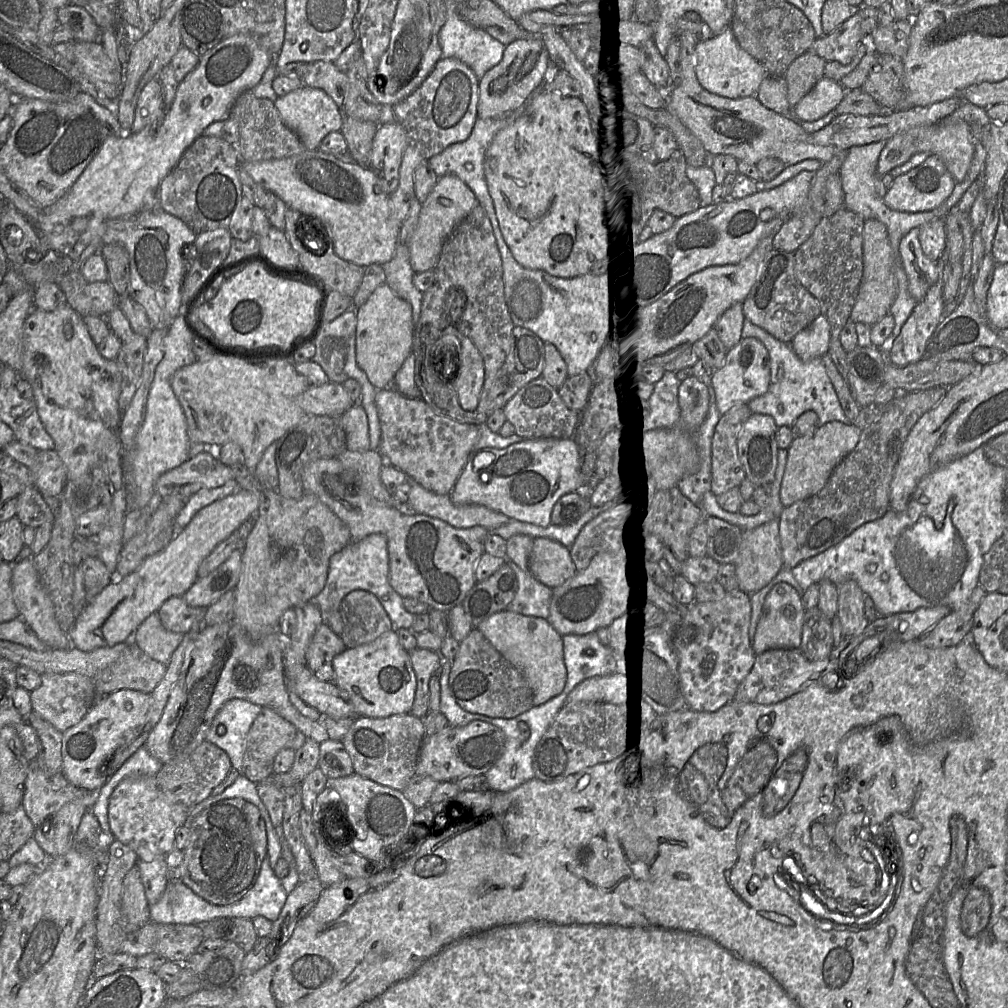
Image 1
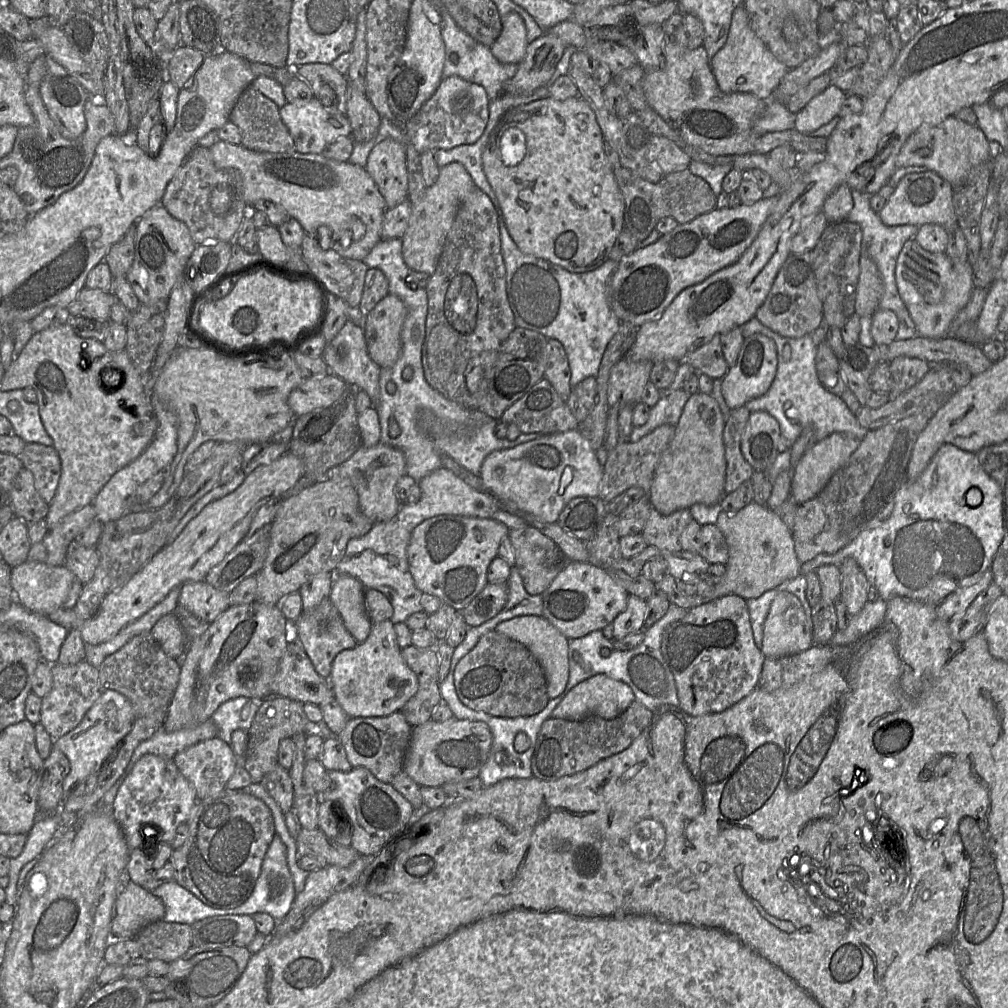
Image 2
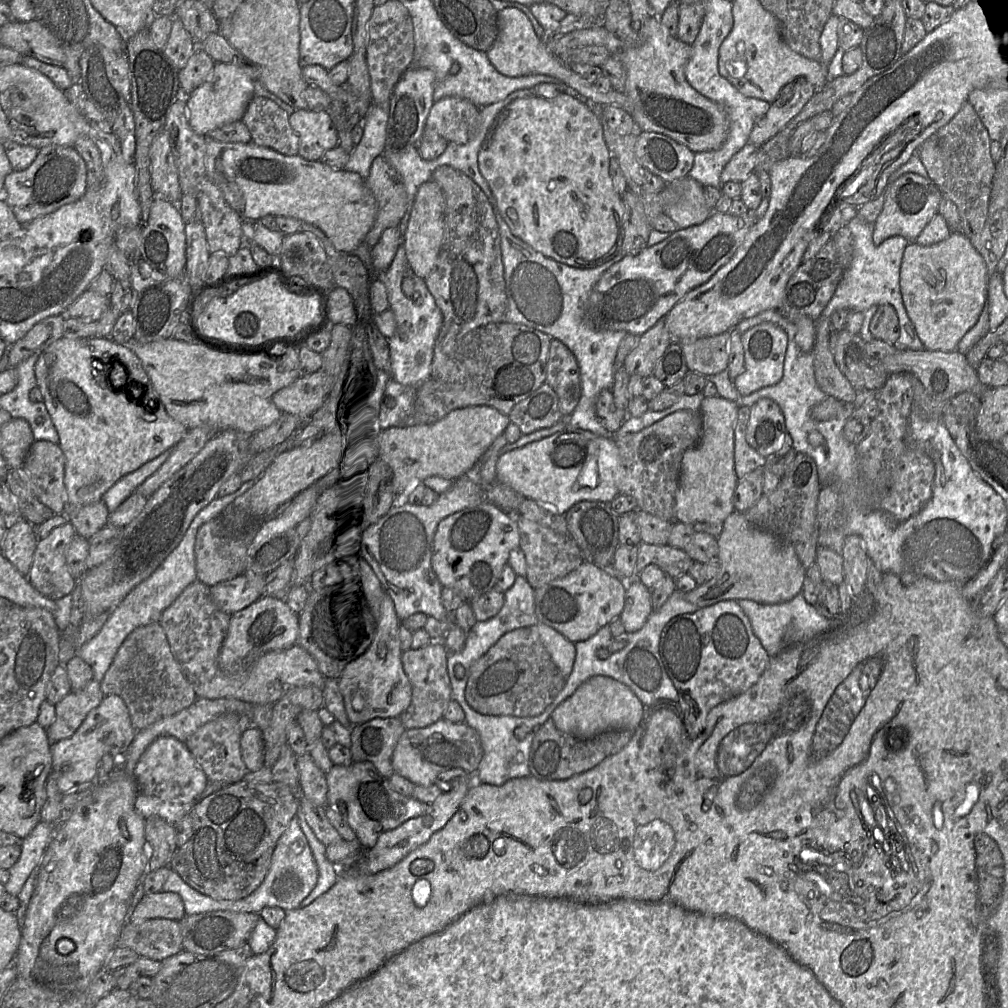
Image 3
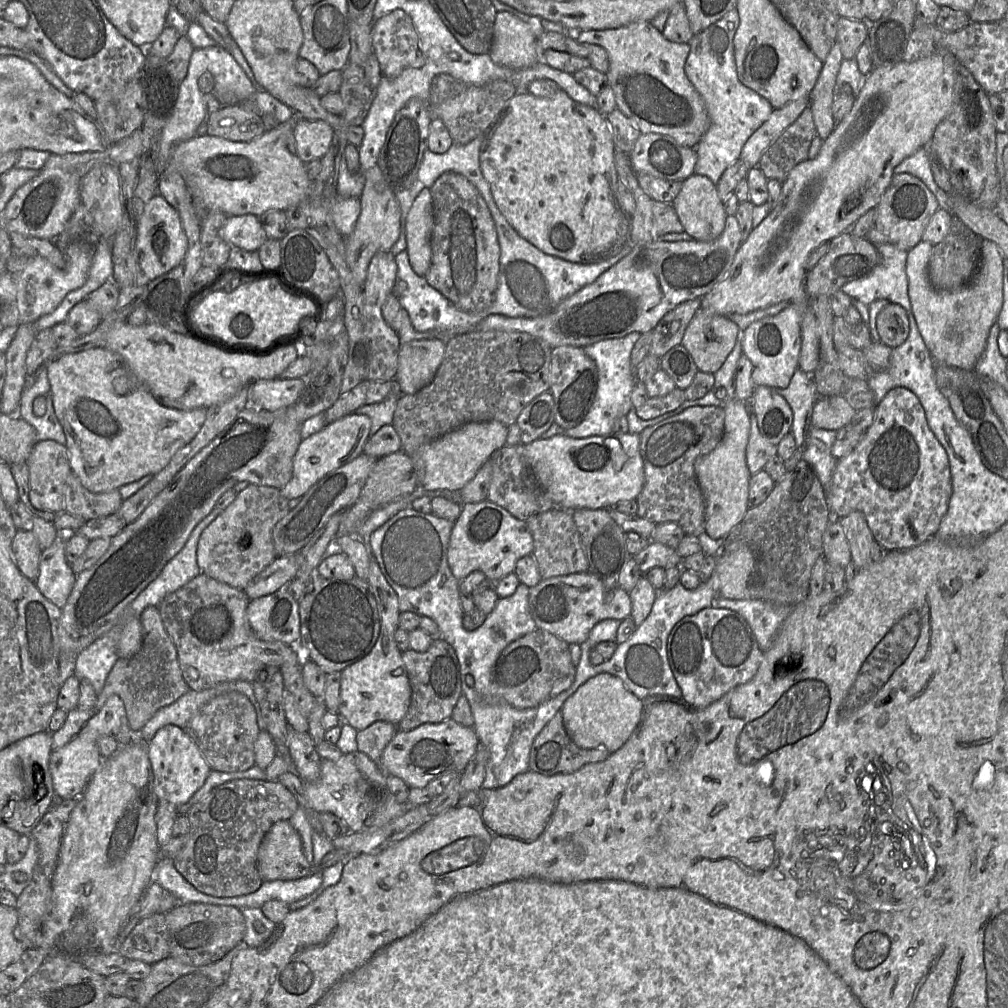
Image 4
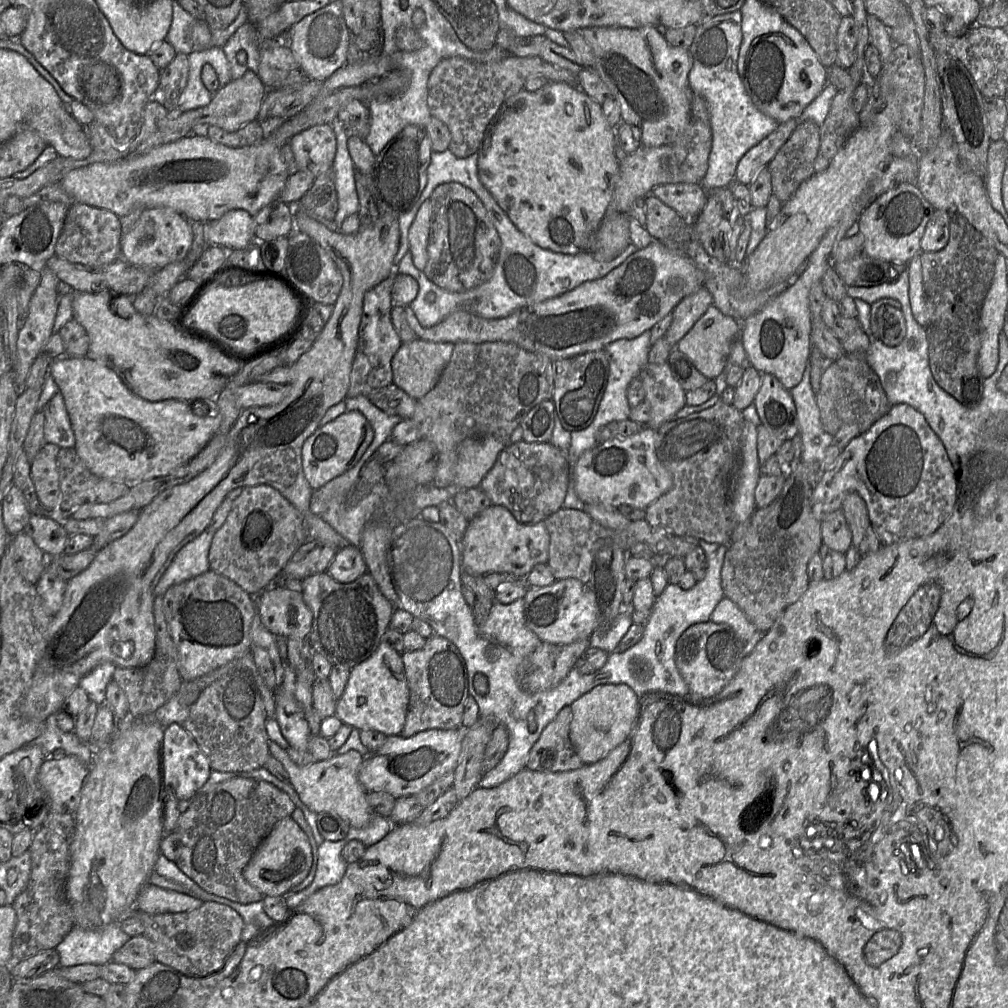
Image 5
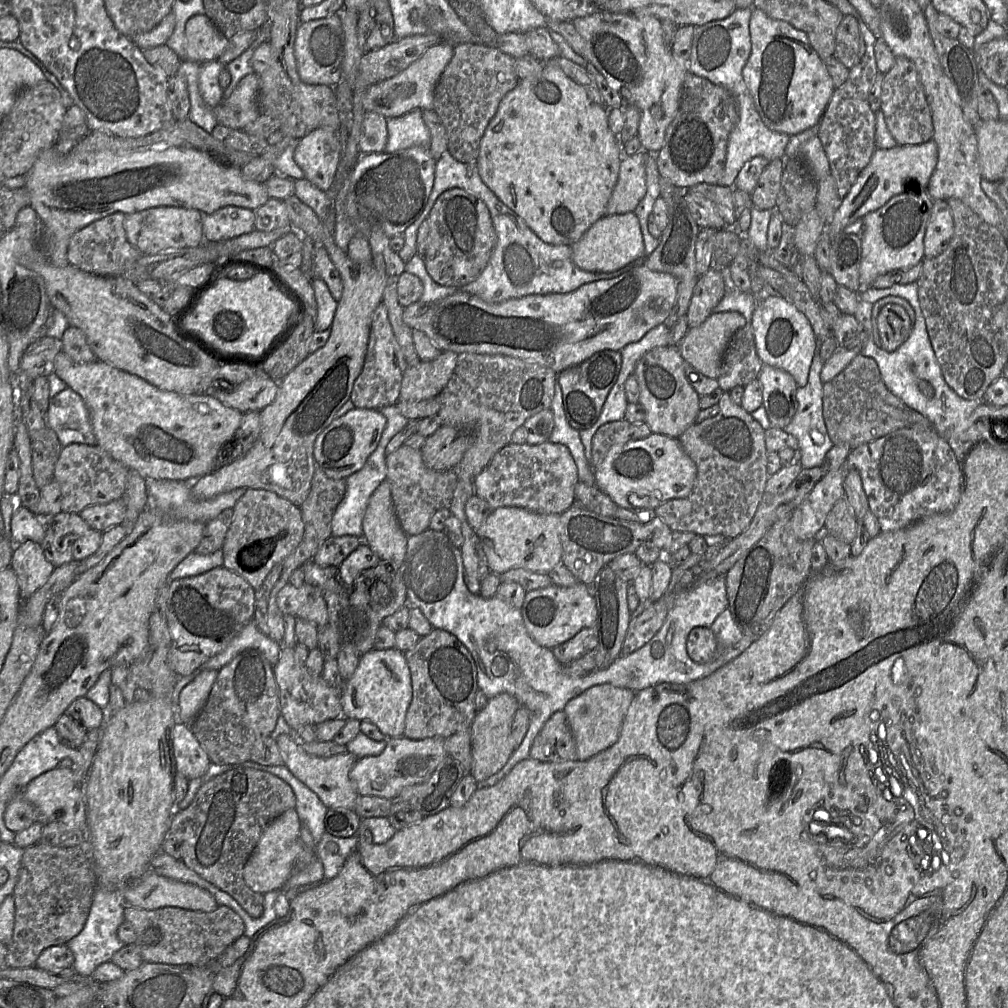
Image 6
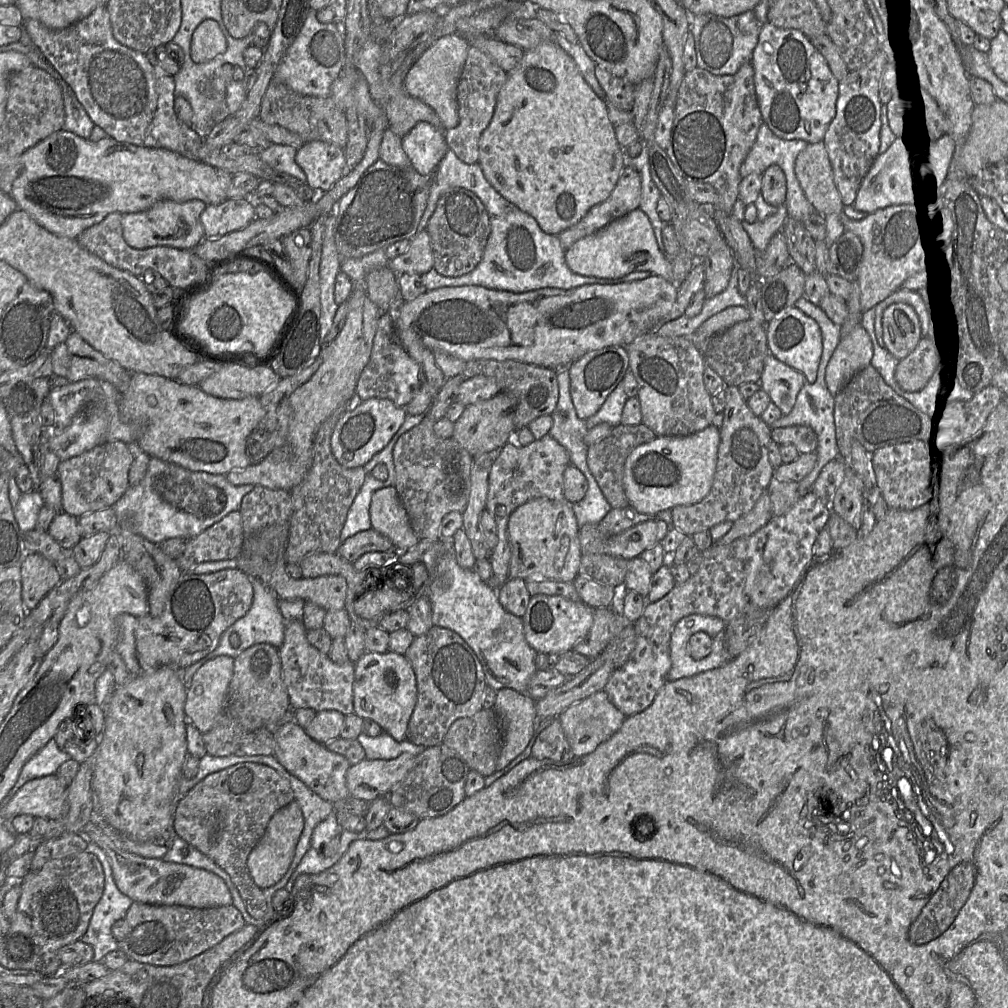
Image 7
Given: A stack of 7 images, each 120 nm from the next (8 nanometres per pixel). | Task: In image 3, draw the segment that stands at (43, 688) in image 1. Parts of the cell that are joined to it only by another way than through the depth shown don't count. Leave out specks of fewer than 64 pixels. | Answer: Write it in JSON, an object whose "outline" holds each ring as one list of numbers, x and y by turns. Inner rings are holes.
{"outline":[[92,679,85,688,70,691,55,704,55,719,48,727,48,737,52,745,71,737,85,720,87,714,98,707,103,695,100,683]]}

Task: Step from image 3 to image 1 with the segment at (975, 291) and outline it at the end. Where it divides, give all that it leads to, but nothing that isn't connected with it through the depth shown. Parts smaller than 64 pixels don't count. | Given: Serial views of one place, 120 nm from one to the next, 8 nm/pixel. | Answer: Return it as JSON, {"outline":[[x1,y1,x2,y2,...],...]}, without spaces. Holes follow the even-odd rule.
{"outline":[[919,227,913,228,901,239,899,245,899,262,908,278,908,291,916,302,922,300,929,288,941,280,937,262,925,256,918,236]]}

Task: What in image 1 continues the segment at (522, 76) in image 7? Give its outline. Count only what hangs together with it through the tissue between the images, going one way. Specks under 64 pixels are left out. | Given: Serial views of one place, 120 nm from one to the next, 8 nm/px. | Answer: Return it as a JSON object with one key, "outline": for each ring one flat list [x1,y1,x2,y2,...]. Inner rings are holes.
{"outline":[[544,91,532,98,524,111,512,123,495,134,486,150,484,175,503,239,521,266,532,270,542,270,556,277,576,277,589,273,600,257,618,246,619,214,616,187,605,166,603,150,599,147,591,128,591,115,580,97,563,97,556,92]]}

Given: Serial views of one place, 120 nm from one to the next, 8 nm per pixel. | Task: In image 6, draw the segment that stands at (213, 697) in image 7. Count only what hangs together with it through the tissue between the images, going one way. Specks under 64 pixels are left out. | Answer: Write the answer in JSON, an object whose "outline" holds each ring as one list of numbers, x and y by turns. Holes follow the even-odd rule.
{"outline":[[205,670,183,688,178,705,179,722,189,724,197,717,207,702,218,672]]}

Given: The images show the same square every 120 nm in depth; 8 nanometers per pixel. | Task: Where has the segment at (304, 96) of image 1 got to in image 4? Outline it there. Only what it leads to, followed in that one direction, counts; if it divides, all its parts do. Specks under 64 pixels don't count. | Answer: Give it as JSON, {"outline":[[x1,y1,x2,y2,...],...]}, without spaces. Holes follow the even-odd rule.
{"outline":[[299,118,293,129,296,155,304,163,321,160,328,152,334,130,321,120]]}

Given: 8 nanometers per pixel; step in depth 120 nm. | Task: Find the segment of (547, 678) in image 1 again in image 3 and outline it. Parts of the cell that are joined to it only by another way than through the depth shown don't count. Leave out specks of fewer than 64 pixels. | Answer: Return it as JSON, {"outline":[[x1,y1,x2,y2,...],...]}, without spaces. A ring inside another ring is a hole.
{"outline":[[538,622,536,625,528,628,530,628,533,633,538,633,541,642,549,652,552,660,564,678,567,679,574,667,576,657,575,644,542,622]]}

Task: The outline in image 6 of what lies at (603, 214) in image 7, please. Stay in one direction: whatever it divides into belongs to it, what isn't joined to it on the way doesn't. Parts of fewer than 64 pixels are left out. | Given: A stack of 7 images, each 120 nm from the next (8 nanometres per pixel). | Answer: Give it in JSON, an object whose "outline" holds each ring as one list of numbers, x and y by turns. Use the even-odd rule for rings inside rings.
{"outline":[[640,150,631,156,622,155,618,179,613,188,611,196,606,206,606,215,623,214,633,212,639,202,646,194,646,170,645,154,647,151]]}

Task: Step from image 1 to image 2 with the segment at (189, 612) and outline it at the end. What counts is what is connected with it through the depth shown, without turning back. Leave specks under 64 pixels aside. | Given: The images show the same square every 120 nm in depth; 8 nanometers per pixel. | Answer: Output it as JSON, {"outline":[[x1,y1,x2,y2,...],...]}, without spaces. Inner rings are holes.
{"outline":[[204,580,186,582,180,586,178,606,211,623,231,607,229,593,217,590]]}

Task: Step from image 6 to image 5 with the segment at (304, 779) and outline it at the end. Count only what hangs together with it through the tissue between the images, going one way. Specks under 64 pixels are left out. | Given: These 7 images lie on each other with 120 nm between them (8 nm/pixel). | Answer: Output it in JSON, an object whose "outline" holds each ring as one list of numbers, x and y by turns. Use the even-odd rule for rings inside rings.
{"outline":[[268,740,268,750,271,756,282,763,289,775,290,784,310,811,336,813,350,827,362,828,368,824,373,813,366,799,367,791,358,780,358,769,363,760,359,752,349,750,342,755,333,754,327,760,299,766,292,761,285,749,271,740]]}

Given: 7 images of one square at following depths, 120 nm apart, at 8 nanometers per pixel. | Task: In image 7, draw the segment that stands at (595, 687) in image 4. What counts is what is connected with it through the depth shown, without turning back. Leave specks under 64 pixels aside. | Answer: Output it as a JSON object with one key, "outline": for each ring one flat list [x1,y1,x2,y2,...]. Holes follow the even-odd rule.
{"outline":[[600,690,569,706,557,718,574,757,583,757,609,739,622,726,626,716,611,702,606,691]]}

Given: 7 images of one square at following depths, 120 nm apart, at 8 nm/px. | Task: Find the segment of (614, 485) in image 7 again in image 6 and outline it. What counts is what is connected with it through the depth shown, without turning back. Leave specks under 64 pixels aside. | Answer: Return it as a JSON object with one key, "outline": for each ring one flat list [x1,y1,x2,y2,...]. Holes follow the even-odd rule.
{"outline":[[622,419,602,425,592,439,590,467,592,470,596,469,604,461,613,446,644,439,651,433,651,429,645,421,630,423]]}

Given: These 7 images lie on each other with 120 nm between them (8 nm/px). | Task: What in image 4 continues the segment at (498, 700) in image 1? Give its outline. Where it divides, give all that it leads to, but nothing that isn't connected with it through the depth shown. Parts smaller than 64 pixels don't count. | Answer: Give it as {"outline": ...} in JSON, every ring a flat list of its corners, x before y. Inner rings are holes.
{"outline":[[537,628,502,651,491,670,490,688,492,694,502,698,505,703,518,709,527,709,570,688,575,674,570,645,550,632]]}

